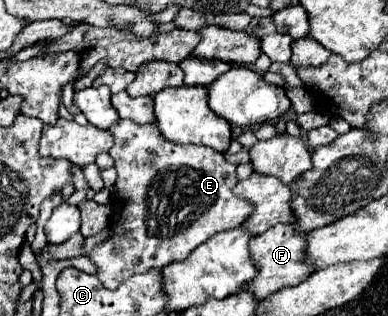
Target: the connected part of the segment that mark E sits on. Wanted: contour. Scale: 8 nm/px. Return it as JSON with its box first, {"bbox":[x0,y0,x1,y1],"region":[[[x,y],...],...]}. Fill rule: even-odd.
{"bbox":[89,119,253,289],"region":[[[121,119],[109,129],[109,133],[115,139],[109,155],[115,159],[117,169],[117,191],[111,201],[113,215],[109,223],[113,237],[89,253],[91,261],[97,265],[97,279],[105,287],[117,289],[117,285],[129,275],[145,273],[151,267],[163,269],[169,263],[183,261],[203,241],[219,231],[243,225],[243,221],[253,213],[253,205],[233,193],[233,187],[237,185],[237,165],[227,163],[219,151],[209,147],[181,147],[177,143],[165,143],[165,139],[157,135],[155,123],[139,125],[131,119]]]}

